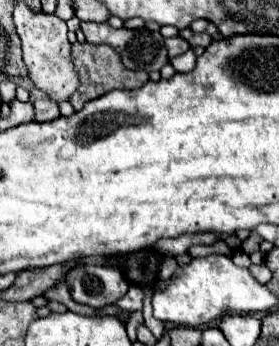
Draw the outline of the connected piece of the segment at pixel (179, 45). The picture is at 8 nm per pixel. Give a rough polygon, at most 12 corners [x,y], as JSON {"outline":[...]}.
{"outline":[[181,36],[167,38],[169,58],[187,52],[189,46]]}

